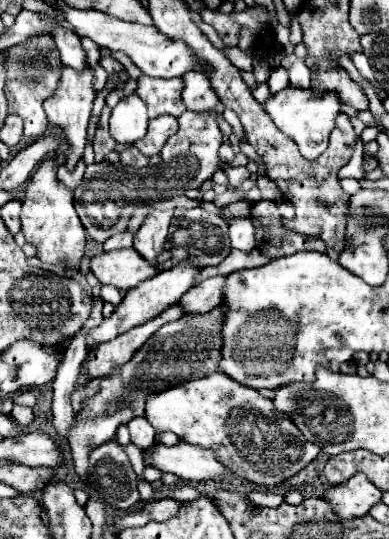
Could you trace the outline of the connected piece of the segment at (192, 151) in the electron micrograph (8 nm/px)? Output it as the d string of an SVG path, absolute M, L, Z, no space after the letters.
M186 110L178 118L178 122L180 130L168 138L168 142L162 148L162 162L150 168L150 172L124 168L120 162L86 166L84 180L74 190L74 206L92 240L104 242L110 236L124 232L126 230L124 208L128 208L130 204L146 204L152 200L164 200L176 194L184 194L190 188L198 188L204 180L210 180L214 172L226 164L218 154L222 146L222 132L216 124L216 112L198 114Z

